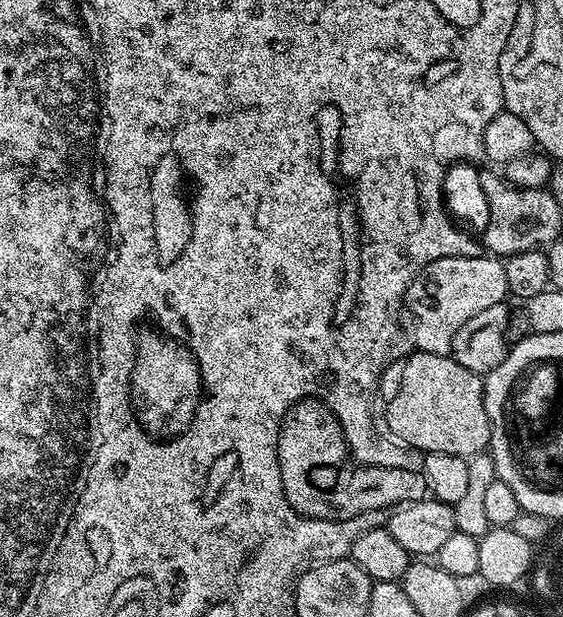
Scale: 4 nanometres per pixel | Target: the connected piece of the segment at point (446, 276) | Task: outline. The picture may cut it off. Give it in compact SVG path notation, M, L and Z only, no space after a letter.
M481 254L438 258L434 262L430 262L408 283L406 293L406 312L412 315L412 340L416 343L415 347L426 354L449 355L458 330L462 330L462 326L466 326L466 322L470 322L470 318L474 318L474 314L487 310L489 306L505 303L509 296L503 259L491 254Z

